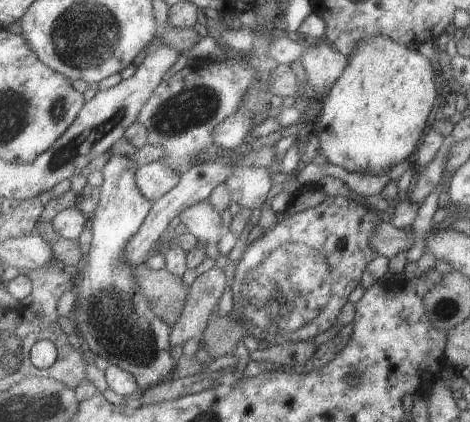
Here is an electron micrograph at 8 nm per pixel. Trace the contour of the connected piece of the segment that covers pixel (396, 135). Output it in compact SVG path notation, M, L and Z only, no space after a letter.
M373 36L361 41L349 56L349 66L342 77L324 98L323 113L314 132L317 151L331 164L342 166L352 173L358 171L374 176L386 175L402 161L410 161L419 150L427 132L426 123L439 99L436 93L437 70L433 59L390 37Z

